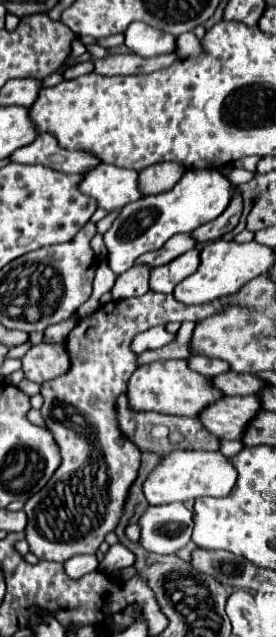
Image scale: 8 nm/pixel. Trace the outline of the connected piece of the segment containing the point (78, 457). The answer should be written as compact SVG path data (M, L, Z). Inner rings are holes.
M148 291L142 297L132 297L124 301L110 301L102 305L92 317L80 319L78 325L68 333L66 337L66 353L70 359L70 369L64 375L58 375L50 381L44 381L40 387L40 393L44 397L42 405L42 417L46 427L52 431L56 445L60 447L62 463L58 471L52 475L52 479L36 493L32 495L24 509L28 515L26 525L26 541L30 543L30 551L38 555L40 559L58 561L64 563L72 555L78 553L96 553L98 545L104 541L104 535L114 531L124 499L128 495L128 487L136 479L138 467L140 467L140 451L132 447L132 441L126 435L120 435L120 425L116 423L116 399L126 393L130 375L138 369L138 355L130 349L132 337L148 331L156 325L166 325L170 321L184 321L190 315L190 321L200 321L216 313L224 307L228 299L214 301L208 305L184 305L174 299L174 295L160 295L156 291Z

